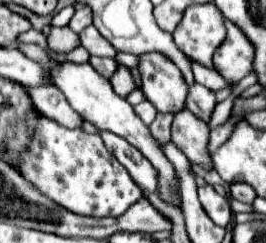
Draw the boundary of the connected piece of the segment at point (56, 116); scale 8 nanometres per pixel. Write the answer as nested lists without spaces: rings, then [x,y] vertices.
[[[36,87],[36,89],[28,89],[36,109],[46,115],[48,119],[54,119],[58,125],[66,127],[66,129],[82,129],[82,115],[78,115],[64,99],[62,91],[58,91],[58,87]]]

